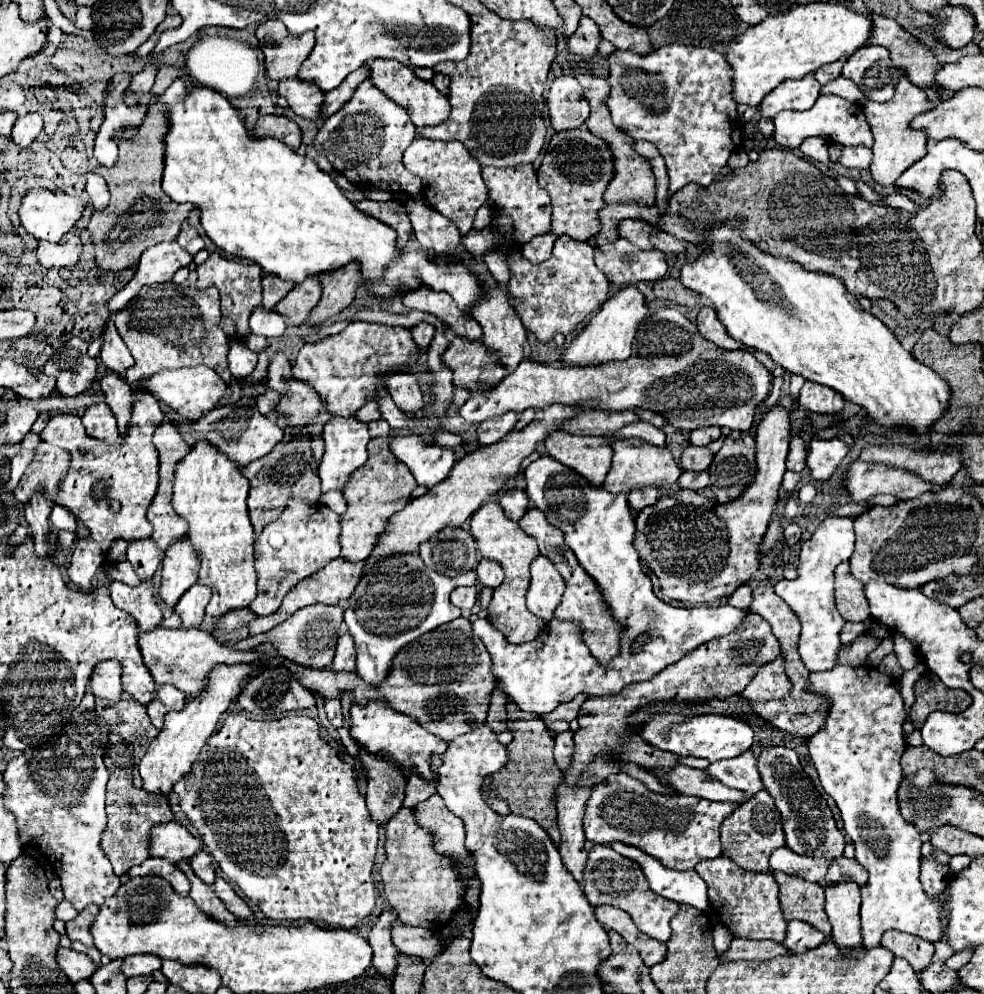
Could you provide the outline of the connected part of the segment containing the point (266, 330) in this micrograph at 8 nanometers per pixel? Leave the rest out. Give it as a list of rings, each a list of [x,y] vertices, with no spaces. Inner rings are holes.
[[[256,308],[250,316],[250,330],[254,334],[260,334],[260,336],[282,336],[284,330],[286,330],[286,320],[282,316],[278,316],[274,310],[266,312],[262,308]]]

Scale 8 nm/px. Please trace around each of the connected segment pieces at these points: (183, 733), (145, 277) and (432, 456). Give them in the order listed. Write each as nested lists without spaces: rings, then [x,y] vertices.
[[[234,664],[234,668],[214,668],[210,672],[210,682],[206,690],[192,702],[184,706],[180,712],[166,714],[166,730],[162,730],[152,744],[148,746],[146,756],[142,758],[138,770],[142,776],[142,788],[152,796],[170,798],[174,784],[192,772],[192,764],[198,760],[198,754],[206,740],[214,734],[220,714],[232,704],[232,700],[242,692],[242,682],[248,680],[250,668],[242,668]]]
[[[162,242],[154,248],[148,248],[142,254],[142,260],[134,272],[134,278],[120,290],[116,296],[108,300],[110,314],[116,314],[128,306],[132,298],[138,296],[142,286],[150,286],[156,282],[170,282],[174,274],[192,264],[192,256],[178,242]]]
[[[396,436],[390,440],[390,452],[410,468],[420,486],[432,488],[442,482],[454,462],[454,450],[438,446],[436,442],[424,442],[418,436]]]

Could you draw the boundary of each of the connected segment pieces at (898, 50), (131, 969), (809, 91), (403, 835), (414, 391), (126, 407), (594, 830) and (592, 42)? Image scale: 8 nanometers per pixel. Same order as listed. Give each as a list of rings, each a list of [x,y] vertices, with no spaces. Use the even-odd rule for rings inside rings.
[[[870,12],[870,20],[872,30],[866,44],[884,46],[890,52],[894,66],[902,70],[912,84],[918,84],[920,88],[934,88],[934,70],[938,70],[936,56],[898,26],[896,20],[874,12]]]
[[[134,954],[134,956],[126,956],[124,964],[122,964],[122,972],[130,978],[130,976],[150,976],[156,970],[162,968],[162,960],[158,960],[158,956],[154,954]]]
[[[812,72],[800,80],[786,80],[778,88],[774,88],[774,92],[764,96],[762,116],[772,118],[782,110],[808,110],[814,106],[818,90],[820,84]]]
[[[402,806],[398,814],[390,818],[384,830],[386,862],[380,870],[384,882],[384,898],[398,914],[398,918],[406,920],[406,924],[438,932],[436,928],[448,924],[452,912],[456,912],[462,904],[462,894],[466,892],[466,884],[462,882],[460,872],[454,868],[454,860],[434,848],[434,836],[430,836],[430,832],[416,822],[414,810],[410,808]]]
[[[396,372],[396,374],[388,376],[386,384],[388,384],[388,392],[390,392],[394,404],[406,416],[416,416],[422,410],[424,400],[422,400],[420,386],[416,382],[416,374],[412,374],[412,372]]]
[[[106,370],[100,378],[100,388],[106,396],[106,404],[114,412],[118,420],[118,434],[124,436],[128,430],[130,414],[132,414],[132,388],[126,384],[124,378]]]
[[[620,772],[592,788],[586,802],[584,832],[586,840],[596,844],[622,842],[650,854],[666,868],[694,870],[702,860],[712,860],[722,854],[720,826],[738,804],[712,802],[694,796],[664,796],[648,790],[640,780]]]
[[[582,18],[578,30],[568,38],[566,46],[570,54],[578,54],[578,56],[594,56],[598,44],[602,42],[602,36],[598,32],[598,24],[594,24],[594,20],[590,18]]]

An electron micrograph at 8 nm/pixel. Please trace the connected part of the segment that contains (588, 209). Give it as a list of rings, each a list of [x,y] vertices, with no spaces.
[[[586,128],[558,132],[550,138],[544,160],[538,168],[538,184],[552,198],[552,230],[554,236],[570,236],[586,242],[600,232],[598,212],[606,206],[604,192],[614,178],[614,156],[610,146]]]

